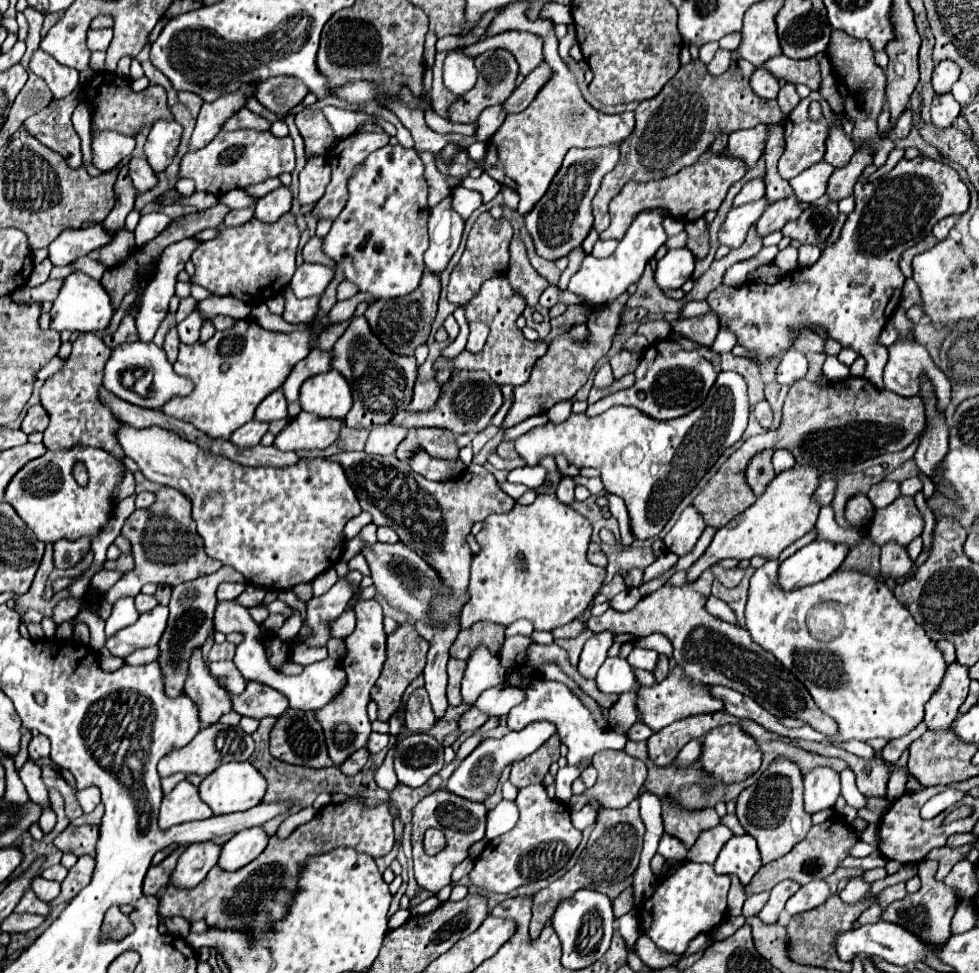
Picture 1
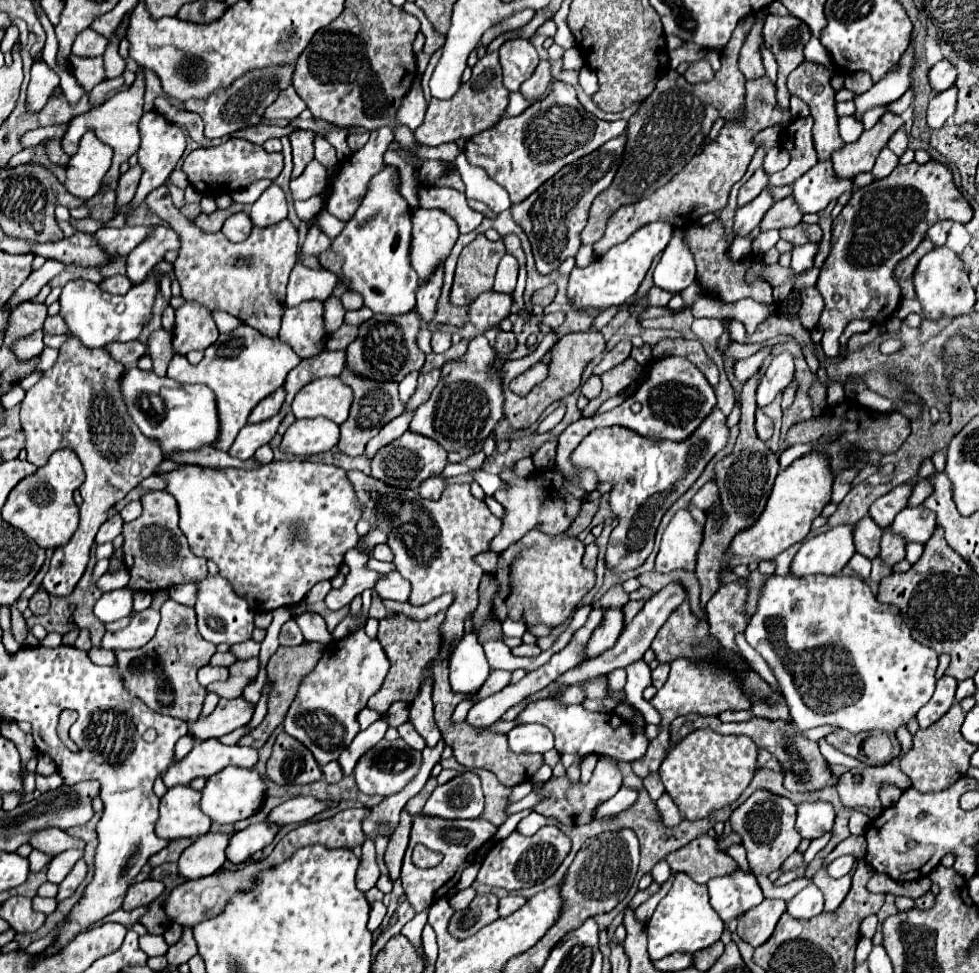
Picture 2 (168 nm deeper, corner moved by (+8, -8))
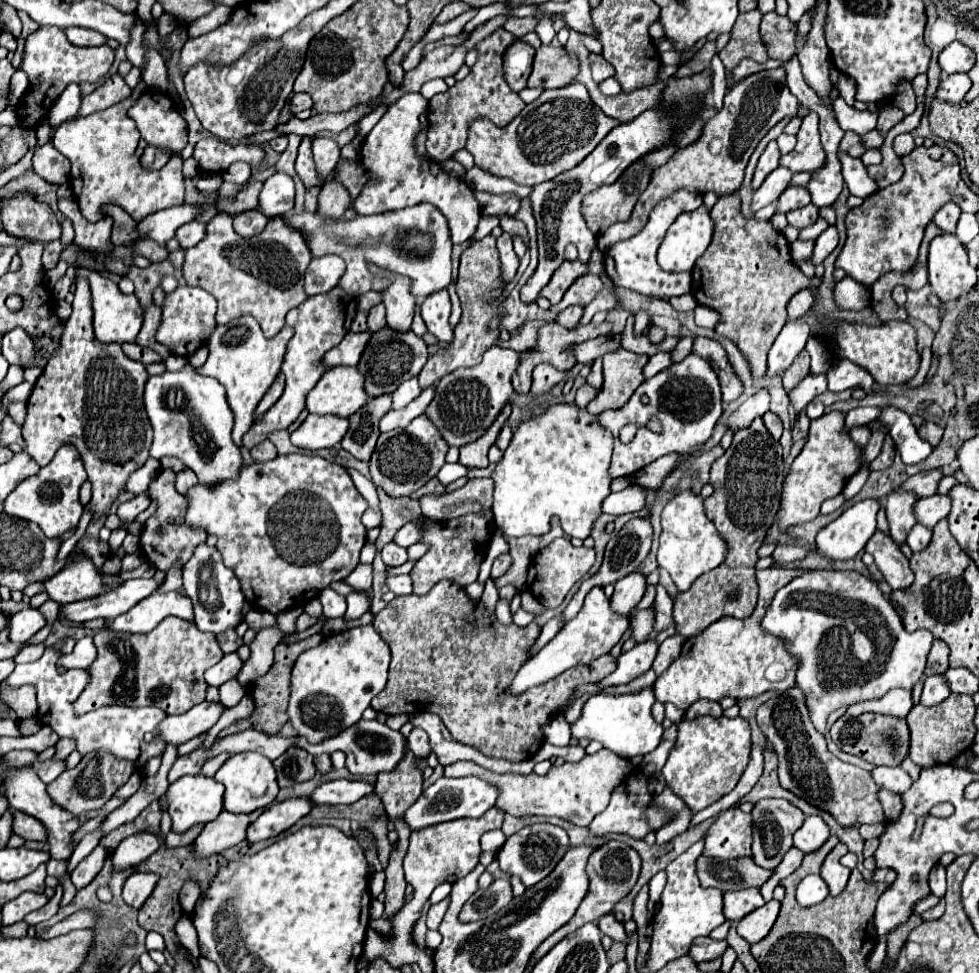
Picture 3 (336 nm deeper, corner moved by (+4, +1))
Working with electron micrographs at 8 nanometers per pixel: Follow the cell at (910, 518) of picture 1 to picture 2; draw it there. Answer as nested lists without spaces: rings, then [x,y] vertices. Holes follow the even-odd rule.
[[[924,505],[906,507],[896,515],[894,523],[888,529],[904,535],[908,543],[926,543],[932,537],[932,531],[936,529],[936,515],[928,511]]]

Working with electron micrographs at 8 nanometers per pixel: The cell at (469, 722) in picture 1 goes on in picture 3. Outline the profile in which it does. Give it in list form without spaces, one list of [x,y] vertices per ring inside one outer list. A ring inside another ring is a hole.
[[[592,588],[588,592],[578,616],[574,620],[570,620],[536,656],[532,656],[530,660],[526,660],[522,664],[516,678],[512,680],[512,686],[508,686],[502,694],[506,694],[506,696],[508,694],[522,694],[532,686],[546,684],[550,678],[556,678],[558,674],[562,674],[564,670],[568,670],[576,664],[588,664],[594,658],[608,654],[618,644],[618,640],[622,638],[626,628],[628,628],[628,618],[620,618],[620,616],[612,614],[604,590]]]

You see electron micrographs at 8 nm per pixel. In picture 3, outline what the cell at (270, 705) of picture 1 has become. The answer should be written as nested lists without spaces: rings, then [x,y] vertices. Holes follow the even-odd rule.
[[[200,702],[192,710],[180,716],[168,716],[158,730],[158,736],[168,744],[184,744],[190,738],[208,732],[224,712],[224,704],[220,702]]]

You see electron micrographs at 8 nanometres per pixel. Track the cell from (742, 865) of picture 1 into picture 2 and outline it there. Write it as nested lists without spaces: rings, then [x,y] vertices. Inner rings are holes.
[[[738,869],[730,877],[718,877],[708,881],[710,903],[724,923],[740,917],[748,909],[762,903],[762,889],[754,875]]]

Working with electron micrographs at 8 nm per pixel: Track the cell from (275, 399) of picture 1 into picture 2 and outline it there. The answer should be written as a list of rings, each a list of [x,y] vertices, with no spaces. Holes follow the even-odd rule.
[[[280,387],[272,395],[268,395],[266,399],[262,399],[262,403],[258,407],[254,407],[254,411],[250,413],[248,423],[260,423],[260,421],[266,421],[266,419],[274,417],[280,411],[280,407],[282,407],[284,397],[286,397],[284,395],[284,389]]]

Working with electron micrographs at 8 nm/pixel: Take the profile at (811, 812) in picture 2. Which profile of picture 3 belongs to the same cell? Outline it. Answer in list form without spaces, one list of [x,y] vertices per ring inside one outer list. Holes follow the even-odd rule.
[[[810,814],[806,816],[804,824],[796,830],[794,834],[794,846],[798,846],[802,852],[814,852],[816,848],[820,848],[830,836],[830,828],[828,824],[818,816],[818,814]]]

